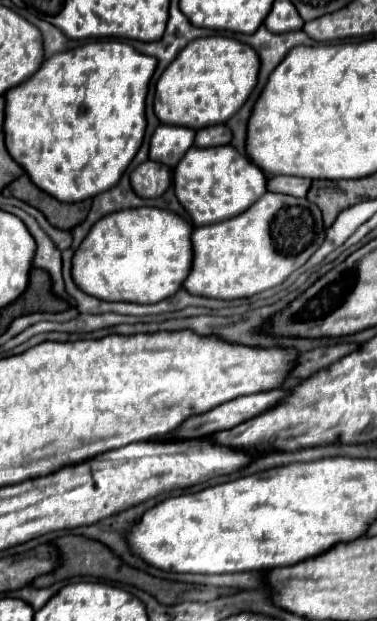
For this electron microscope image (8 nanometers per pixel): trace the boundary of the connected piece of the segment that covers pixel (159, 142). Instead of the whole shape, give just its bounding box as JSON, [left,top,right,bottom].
[149,124,195,168]

